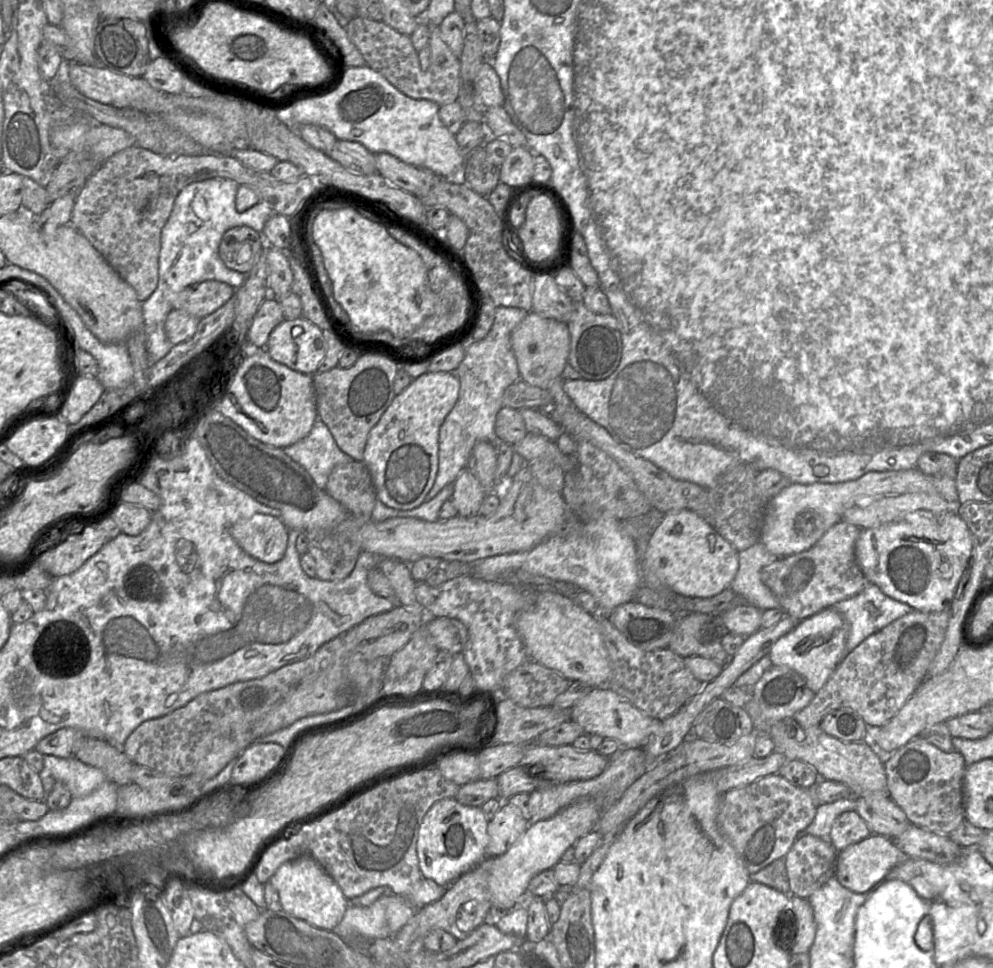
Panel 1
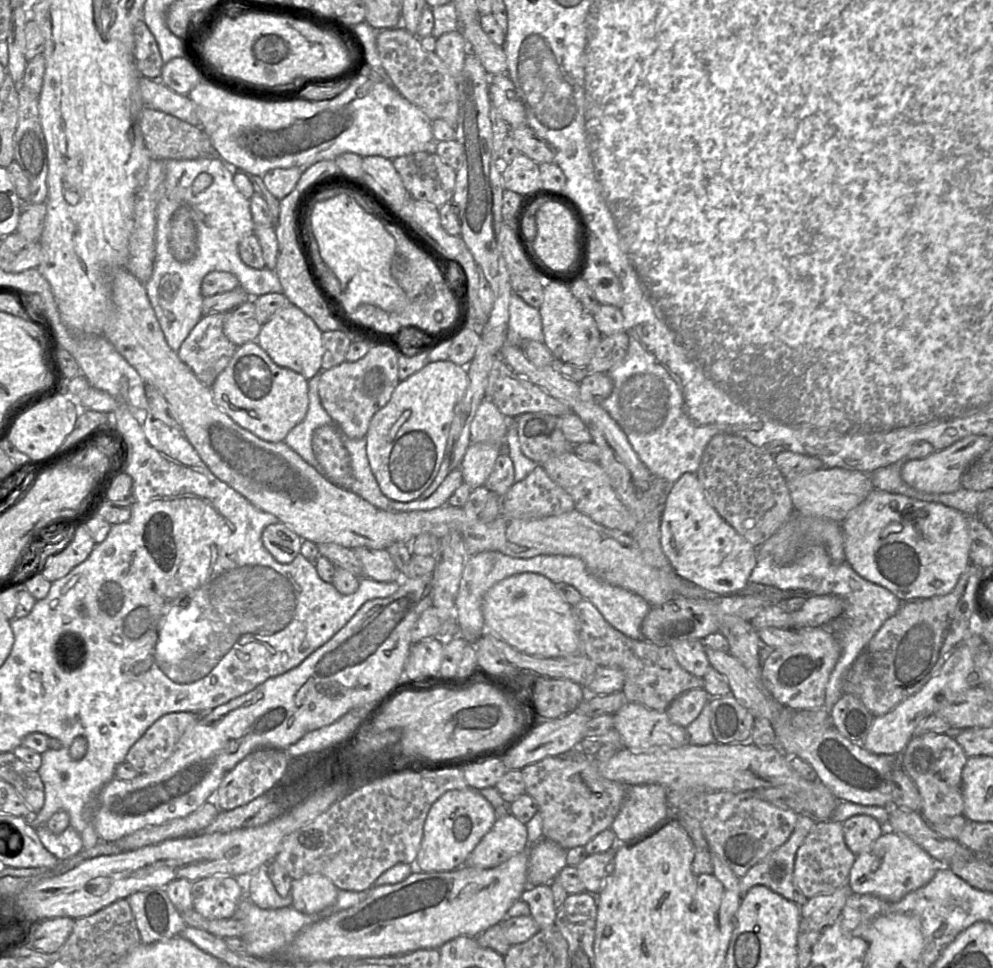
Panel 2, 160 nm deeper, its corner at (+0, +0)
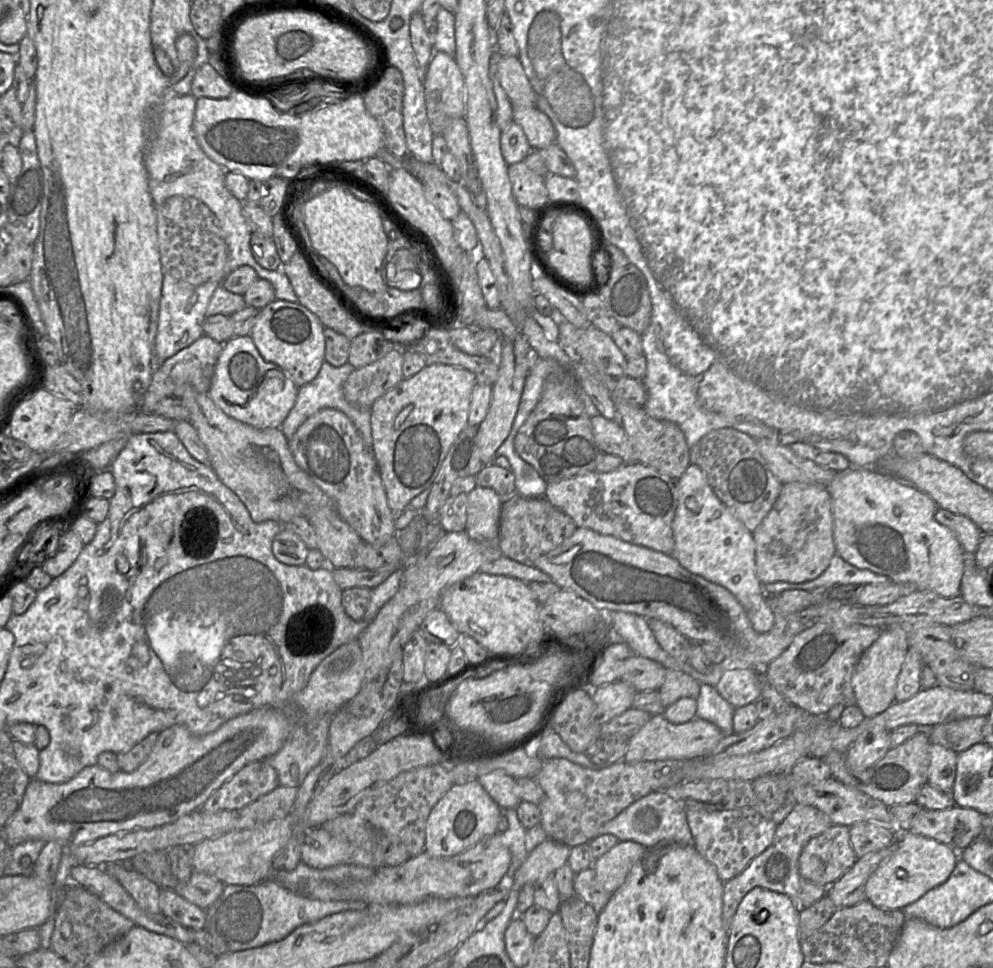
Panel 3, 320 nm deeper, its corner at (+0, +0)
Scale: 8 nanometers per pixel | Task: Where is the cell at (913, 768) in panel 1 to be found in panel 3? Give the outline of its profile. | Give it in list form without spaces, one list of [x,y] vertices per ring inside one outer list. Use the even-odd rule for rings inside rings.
[[[933,743],[929,746],[929,754],[928,784],[939,791],[952,794],[959,754]]]

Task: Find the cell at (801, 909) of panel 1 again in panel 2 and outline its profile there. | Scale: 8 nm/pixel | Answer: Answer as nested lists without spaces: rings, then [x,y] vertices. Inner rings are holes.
[[[845,885],[831,893],[813,896],[806,904],[800,906],[801,916],[816,923],[821,933],[824,928],[835,922],[851,893],[849,886]]]

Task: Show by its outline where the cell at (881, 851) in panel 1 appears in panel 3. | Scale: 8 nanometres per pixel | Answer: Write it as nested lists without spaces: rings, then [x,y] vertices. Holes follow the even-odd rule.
[[[896,830],[896,834],[898,849],[879,865],[866,883],[867,900],[886,909],[903,909],[927,891],[944,883],[959,860],[956,850],[931,838],[911,831]]]

